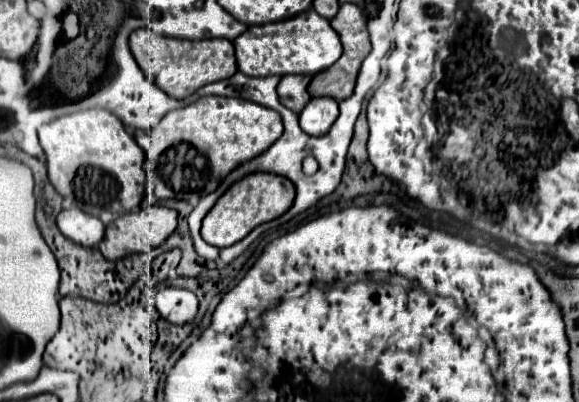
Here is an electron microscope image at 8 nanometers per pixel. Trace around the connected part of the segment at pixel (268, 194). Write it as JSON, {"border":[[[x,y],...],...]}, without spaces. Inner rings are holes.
{"border":[[[251,173],[233,183],[215,203],[215,207],[203,219],[201,235],[209,245],[219,249],[231,247],[249,235],[257,225],[273,221],[281,217],[295,199],[295,185],[287,177],[279,177],[275,173]]]}

